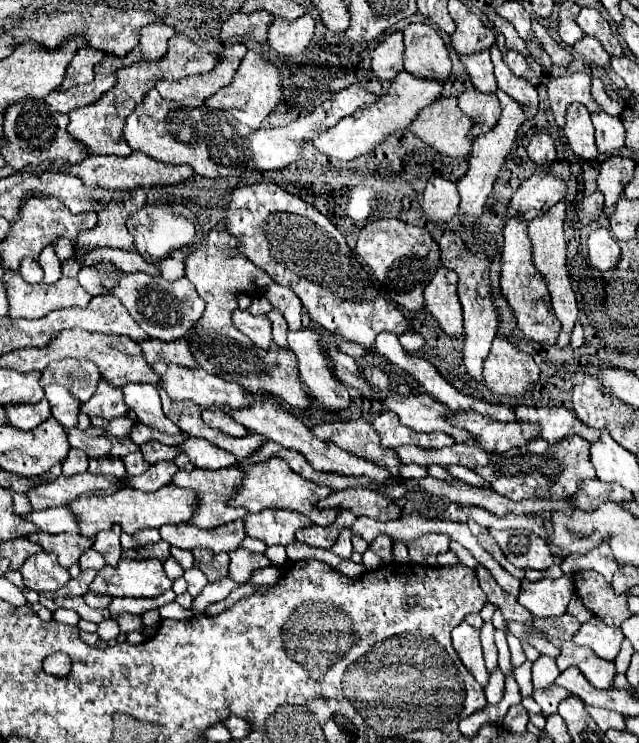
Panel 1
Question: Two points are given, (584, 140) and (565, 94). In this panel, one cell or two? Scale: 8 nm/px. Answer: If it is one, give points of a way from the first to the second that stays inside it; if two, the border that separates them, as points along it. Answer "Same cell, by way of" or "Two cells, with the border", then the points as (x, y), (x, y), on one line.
Two cells, with the border (563, 128), (566, 123), (568, 108), (573, 103), (584, 104), (584, 106), (588, 107), (591, 114)

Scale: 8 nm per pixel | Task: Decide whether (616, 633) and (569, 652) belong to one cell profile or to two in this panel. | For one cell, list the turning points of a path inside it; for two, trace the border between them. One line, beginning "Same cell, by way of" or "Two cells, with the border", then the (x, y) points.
Two cells, with the border (571, 641), (574, 641), (576, 644), (579, 644), (580, 646), (589, 646), (600, 658), (603, 658), (604, 660), (614, 661)

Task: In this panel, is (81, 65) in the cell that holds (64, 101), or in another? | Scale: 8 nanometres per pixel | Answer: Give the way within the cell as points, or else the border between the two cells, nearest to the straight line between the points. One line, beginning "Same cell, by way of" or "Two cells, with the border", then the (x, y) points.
Two cells, with the border (58, 90), (66, 91), (71, 87), (76, 87), (82, 84), (89, 84), (90, 82), (92, 82), (92, 80), (94, 80), (95, 74)

